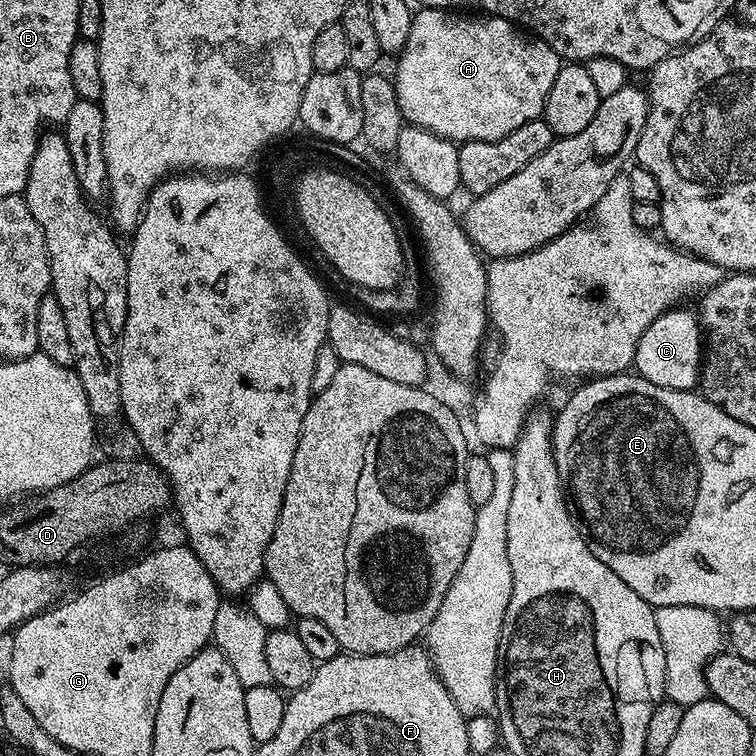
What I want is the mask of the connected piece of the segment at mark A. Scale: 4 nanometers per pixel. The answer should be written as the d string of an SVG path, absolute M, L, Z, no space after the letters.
M426 7L413 15L410 38L406 38L406 46L398 53L397 60L400 61L396 64L394 83L403 119L453 142L506 138L510 130L541 119L550 86L554 86L554 78L558 78L562 66L562 57L546 41L506 18Z

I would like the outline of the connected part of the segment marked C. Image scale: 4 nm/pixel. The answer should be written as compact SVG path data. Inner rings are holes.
M684 307L672 308L646 326L646 334L638 338L638 350L634 350L632 363L635 375L646 382L654 382L654 386L666 386L670 390L690 392L700 382L702 329L699 315Z

